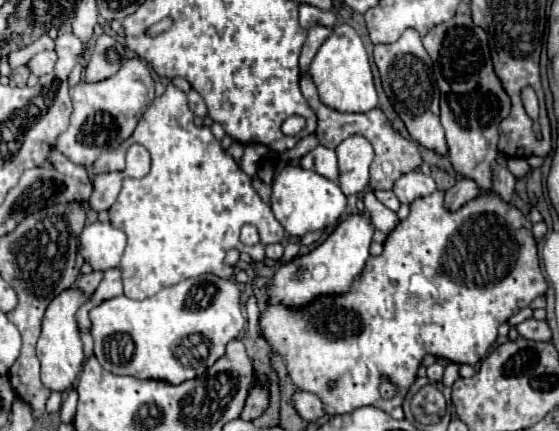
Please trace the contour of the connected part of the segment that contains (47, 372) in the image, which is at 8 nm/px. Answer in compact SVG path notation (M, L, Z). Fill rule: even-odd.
M65 289L59 293L47 307L45 317L43 317L43 329L41 337L37 341L37 357L41 361L41 381L51 389L51 391L67 391L75 385L77 375L83 365L83 343L81 343L81 331L77 323L77 309L89 301L91 295L83 293L81 289Z

